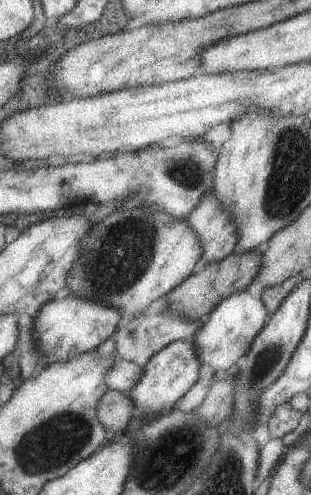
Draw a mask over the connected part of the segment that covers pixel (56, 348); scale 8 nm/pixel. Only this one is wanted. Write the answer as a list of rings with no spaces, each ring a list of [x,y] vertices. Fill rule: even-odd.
[[[68,295],[62,300],[52,300],[42,307],[34,319],[37,349],[49,366],[56,362],[67,362],[78,354],[94,352],[104,341],[114,337],[121,325],[121,311],[96,299],[87,300],[81,295]]]

